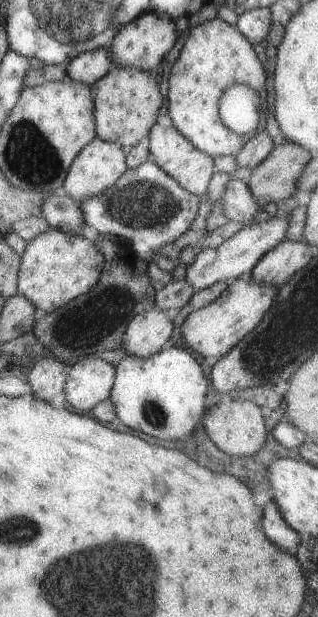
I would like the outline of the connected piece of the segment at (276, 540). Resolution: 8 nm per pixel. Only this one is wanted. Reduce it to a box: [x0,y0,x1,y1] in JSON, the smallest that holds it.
[263,500,301,550]

